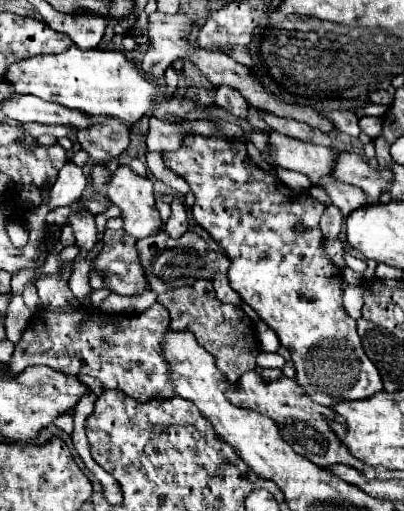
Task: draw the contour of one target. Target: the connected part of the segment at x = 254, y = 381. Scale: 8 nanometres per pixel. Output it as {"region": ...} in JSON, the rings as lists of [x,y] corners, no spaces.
{"region":[[[255,368],[239,378],[239,388],[237,390],[227,390],[227,398],[235,402],[239,408],[255,410],[261,414],[267,414],[273,418],[279,426],[281,436],[291,444],[291,448],[305,458],[309,458],[317,466],[335,466],[335,464],[345,464],[361,474],[365,474],[367,480],[379,478],[379,470],[373,466],[367,466],[365,462],[359,462],[357,458],[351,458],[351,452],[347,446],[343,446],[343,440],[331,430],[331,422],[343,422],[339,414],[335,414],[331,408],[323,408],[315,404],[301,386],[297,386],[295,380],[287,378],[281,368],[269,370],[269,368]]]}

